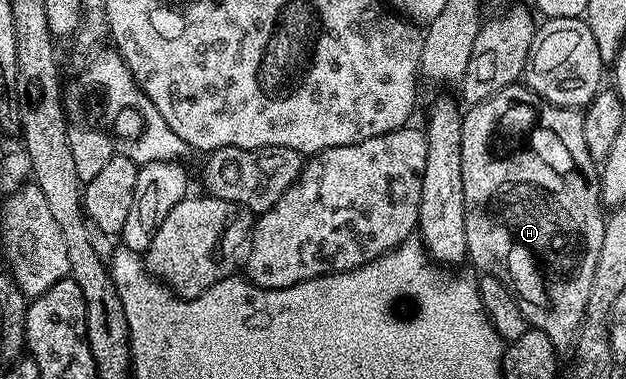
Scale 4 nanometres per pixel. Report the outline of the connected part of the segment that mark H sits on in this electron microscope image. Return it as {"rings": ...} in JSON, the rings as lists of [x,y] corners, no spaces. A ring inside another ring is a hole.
{"rings":[[[521,82],[511,83],[510,86],[500,89],[492,97],[485,99],[483,103],[473,104],[469,110],[470,112],[467,110],[462,116],[462,148],[460,149],[460,165],[464,173],[466,254],[469,262],[474,262],[479,267],[479,272],[497,277],[514,294],[514,300],[520,305],[520,313],[524,313],[527,324],[533,330],[547,335],[556,352],[569,352],[577,340],[582,319],[586,315],[588,295],[592,293],[592,277],[596,277],[596,261],[600,261],[600,249],[604,245],[607,220],[598,188],[600,167],[588,153],[588,145],[584,145],[583,112],[573,107],[552,105]],[[494,143],[499,143],[498,159],[494,156]]]}

